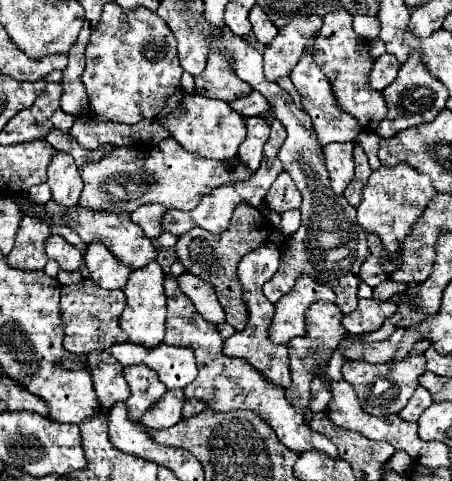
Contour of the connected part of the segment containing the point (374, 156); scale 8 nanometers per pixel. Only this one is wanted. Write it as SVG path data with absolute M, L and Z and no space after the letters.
M362 130L360 136L358 136L358 142L364 146L364 152L366 152L366 156L368 156L370 168L372 168L373 171L380 168L381 162L378 158L380 137L372 130Z

